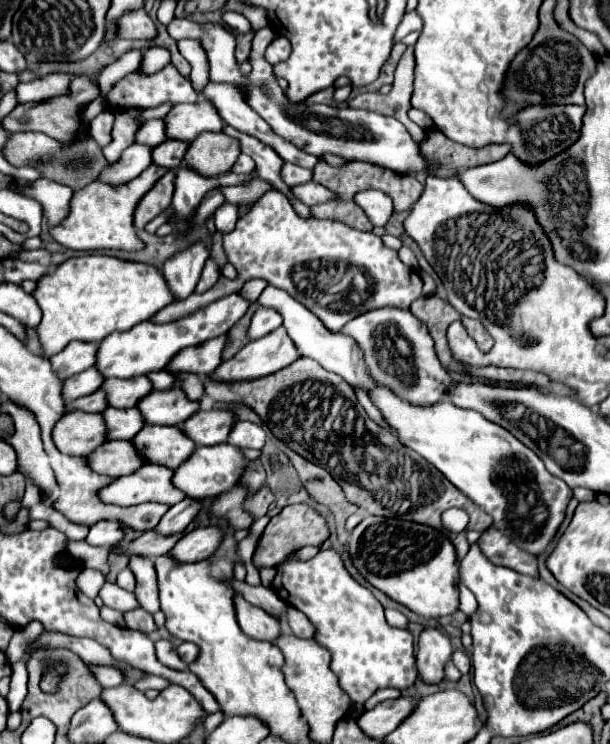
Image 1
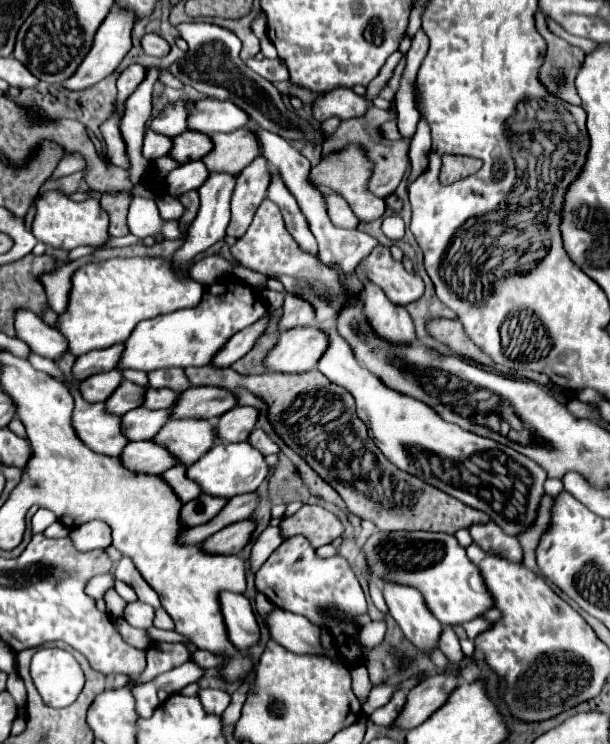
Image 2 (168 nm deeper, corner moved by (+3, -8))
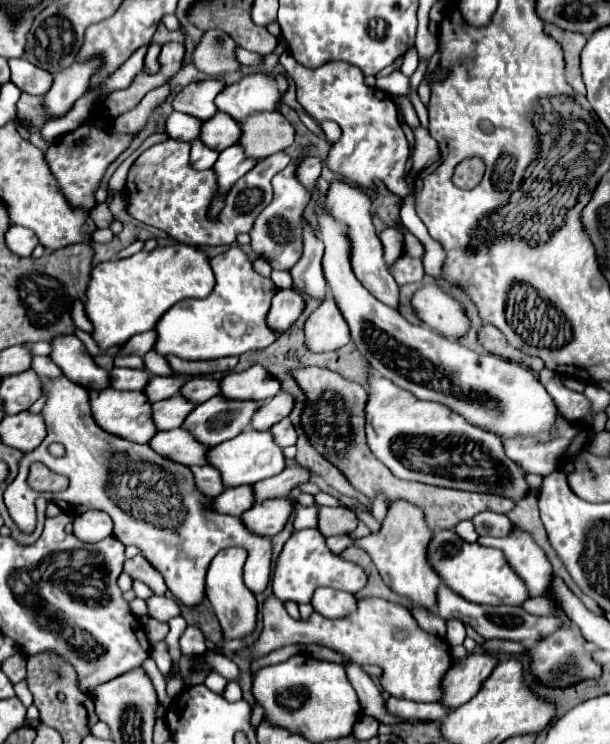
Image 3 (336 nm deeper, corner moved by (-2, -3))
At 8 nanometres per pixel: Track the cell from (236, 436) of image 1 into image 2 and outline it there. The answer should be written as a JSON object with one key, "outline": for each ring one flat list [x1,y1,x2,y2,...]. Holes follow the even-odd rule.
{"outline":[[255,428,247,440,249,444,255,444,255,448,263,454,263,456,269,456,269,454,277,454,279,452,279,446,265,434,263,428]]}

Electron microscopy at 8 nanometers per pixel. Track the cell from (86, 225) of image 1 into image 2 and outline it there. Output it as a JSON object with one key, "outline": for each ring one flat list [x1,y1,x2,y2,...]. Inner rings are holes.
{"outline":[[47,190,43,194,37,194,33,204,35,204,35,218,31,222,31,232,37,240,41,240,51,248,73,250,77,246,99,246,109,240,107,234,109,216,101,212,99,202,93,198,87,198,83,202,73,202,61,190]]}

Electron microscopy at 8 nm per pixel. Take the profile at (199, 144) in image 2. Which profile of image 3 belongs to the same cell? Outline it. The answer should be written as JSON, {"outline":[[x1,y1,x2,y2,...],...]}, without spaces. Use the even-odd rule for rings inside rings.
{"outline":[[218,111,212,119,202,123,202,133,198,139,202,139,202,143,214,151,224,151,240,139,240,125]]}

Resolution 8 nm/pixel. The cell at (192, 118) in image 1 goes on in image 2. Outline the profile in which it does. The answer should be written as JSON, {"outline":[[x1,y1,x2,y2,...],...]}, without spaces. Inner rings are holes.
{"outline":[[203,98,195,104,189,116,189,128,213,134,213,132,233,132,249,124,249,116,231,100]]}

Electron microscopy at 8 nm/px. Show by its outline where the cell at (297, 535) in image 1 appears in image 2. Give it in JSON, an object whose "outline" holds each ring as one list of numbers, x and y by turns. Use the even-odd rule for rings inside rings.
{"outline":[[303,506,293,516,281,522,281,532,283,538,297,536,297,534,307,536,313,548,319,548,339,538,343,534,343,524,335,514,331,514,321,506]]}

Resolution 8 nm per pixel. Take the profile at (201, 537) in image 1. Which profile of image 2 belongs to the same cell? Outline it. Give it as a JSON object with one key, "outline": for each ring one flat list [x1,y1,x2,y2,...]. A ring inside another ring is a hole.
{"outline":[[241,520,225,526,203,542,203,548,211,554,239,554,251,540,257,528,255,520]]}

